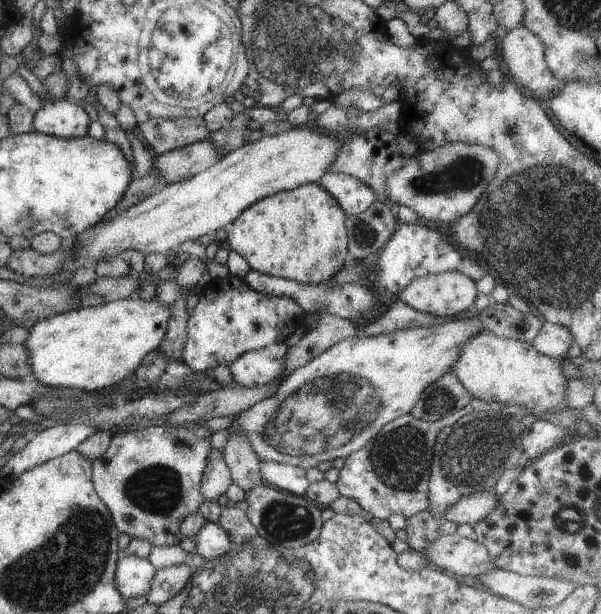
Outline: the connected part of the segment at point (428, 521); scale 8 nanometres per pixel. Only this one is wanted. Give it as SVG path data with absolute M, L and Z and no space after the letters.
M428 509L415 513L405 519L405 543L410 550L423 552L432 541L435 541L437 528L442 520L431 515Z

